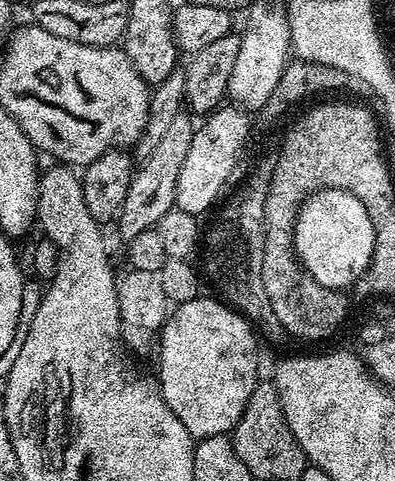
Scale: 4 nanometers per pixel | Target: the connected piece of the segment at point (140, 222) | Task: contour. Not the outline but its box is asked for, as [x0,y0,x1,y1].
[116,114,195,241]

